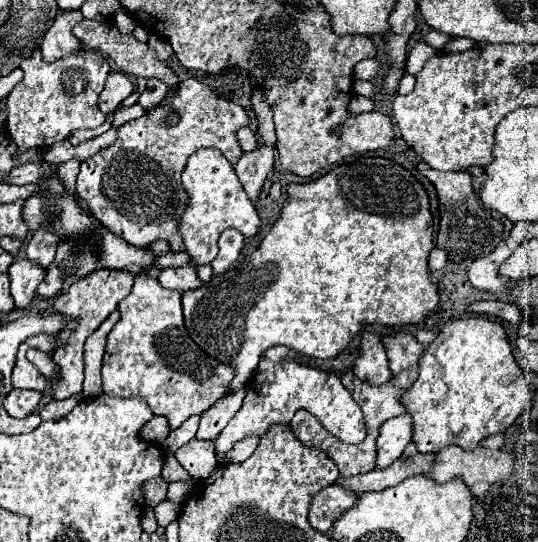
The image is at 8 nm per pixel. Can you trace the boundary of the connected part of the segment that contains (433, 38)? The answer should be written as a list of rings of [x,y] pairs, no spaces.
[[[430,31],[424,41],[426,41],[428,45],[436,47],[436,49],[442,49],[450,39],[454,39],[454,37],[450,37],[450,35],[446,35],[446,33],[440,33],[440,31]]]

